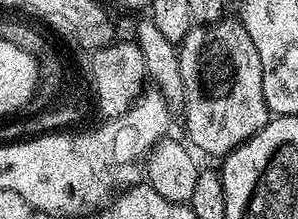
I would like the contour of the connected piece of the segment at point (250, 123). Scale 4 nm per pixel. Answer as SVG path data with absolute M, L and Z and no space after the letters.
M230 16L210 25L195 24L178 45L180 80L184 83L181 116L186 117L189 144L199 154L207 153L215 159L225 157L237 145L252 139L272 116L264 103L260 55L256 55L256 46L248 31L244 31L241 20Z

